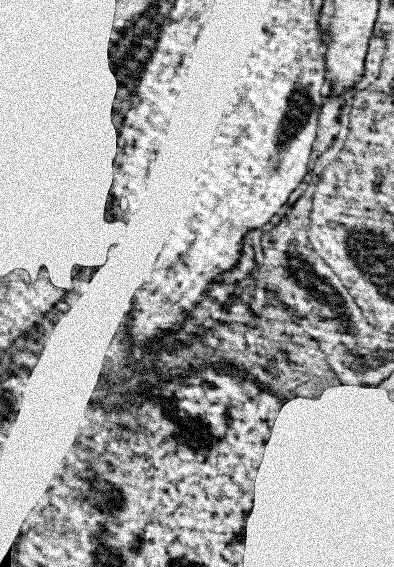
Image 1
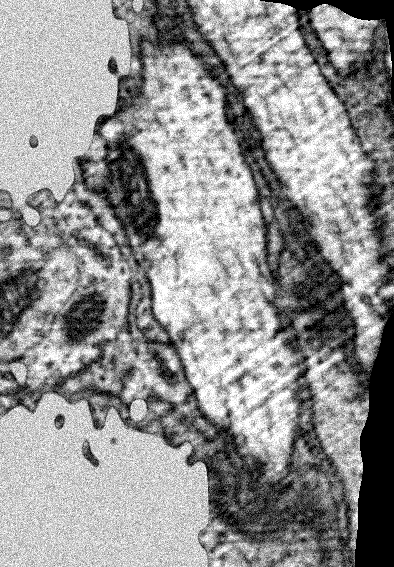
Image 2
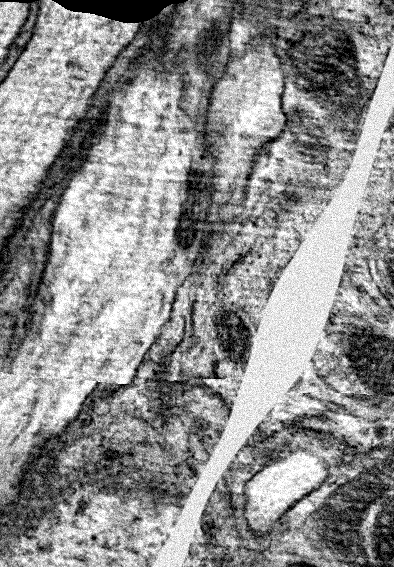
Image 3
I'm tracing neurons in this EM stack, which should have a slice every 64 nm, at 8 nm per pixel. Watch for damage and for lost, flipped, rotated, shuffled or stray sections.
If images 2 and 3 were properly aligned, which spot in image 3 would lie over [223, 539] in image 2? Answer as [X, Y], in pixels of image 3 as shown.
[29, 533]

